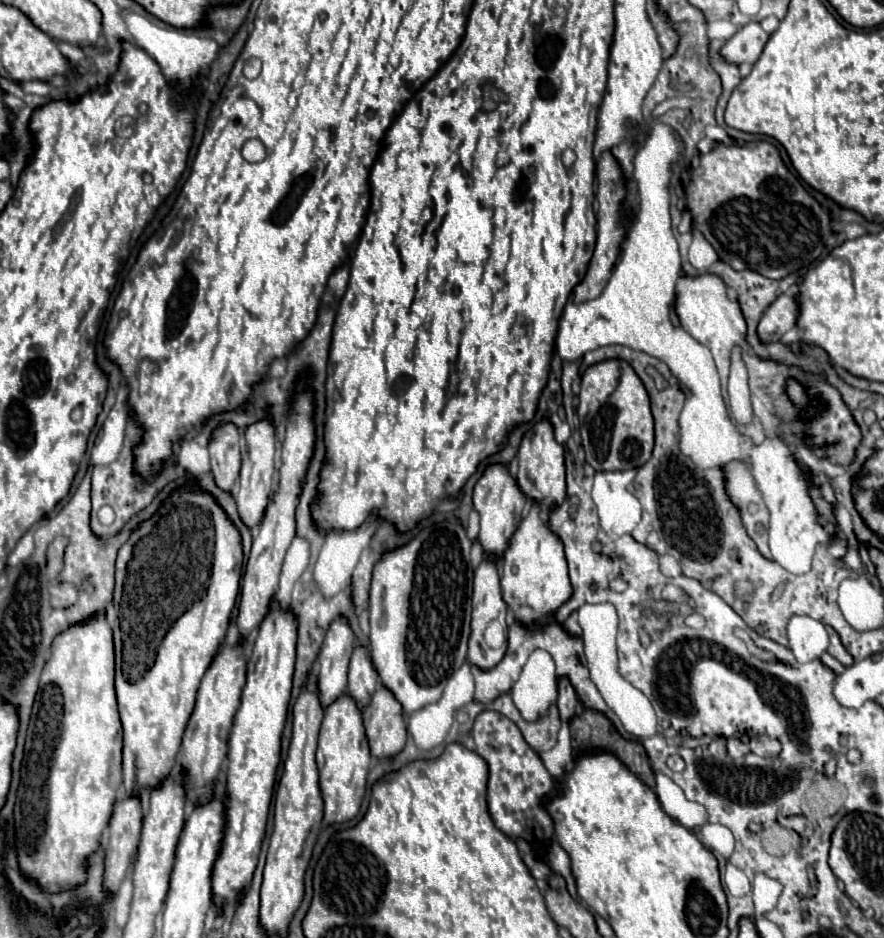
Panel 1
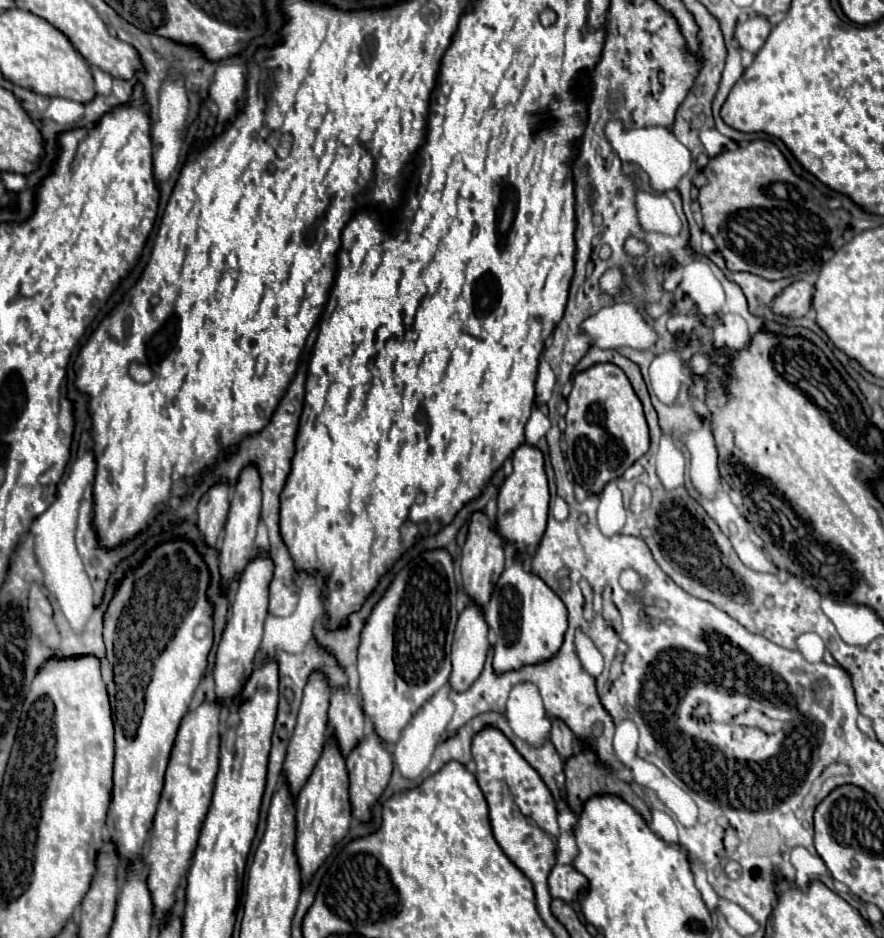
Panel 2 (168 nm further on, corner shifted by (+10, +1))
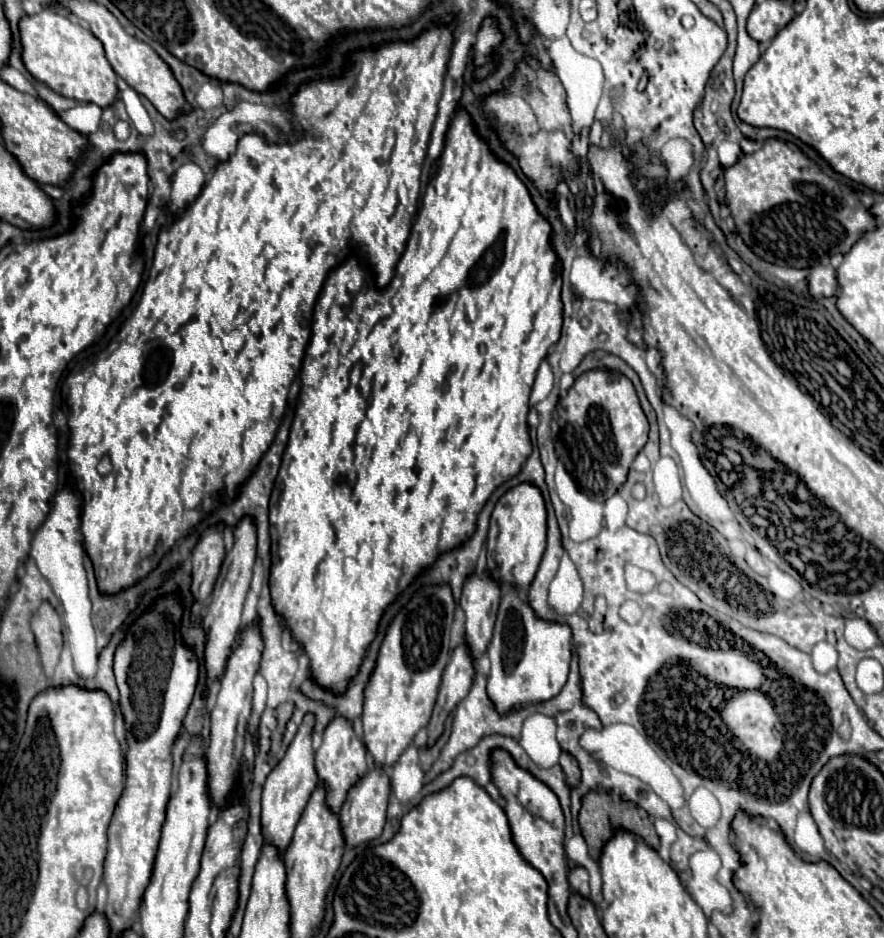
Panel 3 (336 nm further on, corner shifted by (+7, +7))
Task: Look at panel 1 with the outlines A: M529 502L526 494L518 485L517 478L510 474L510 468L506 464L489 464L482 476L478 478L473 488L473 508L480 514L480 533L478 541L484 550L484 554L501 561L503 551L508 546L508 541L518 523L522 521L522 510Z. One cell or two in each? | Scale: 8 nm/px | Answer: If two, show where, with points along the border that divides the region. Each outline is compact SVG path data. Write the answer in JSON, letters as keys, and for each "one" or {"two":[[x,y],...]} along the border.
{"A":"one"}

